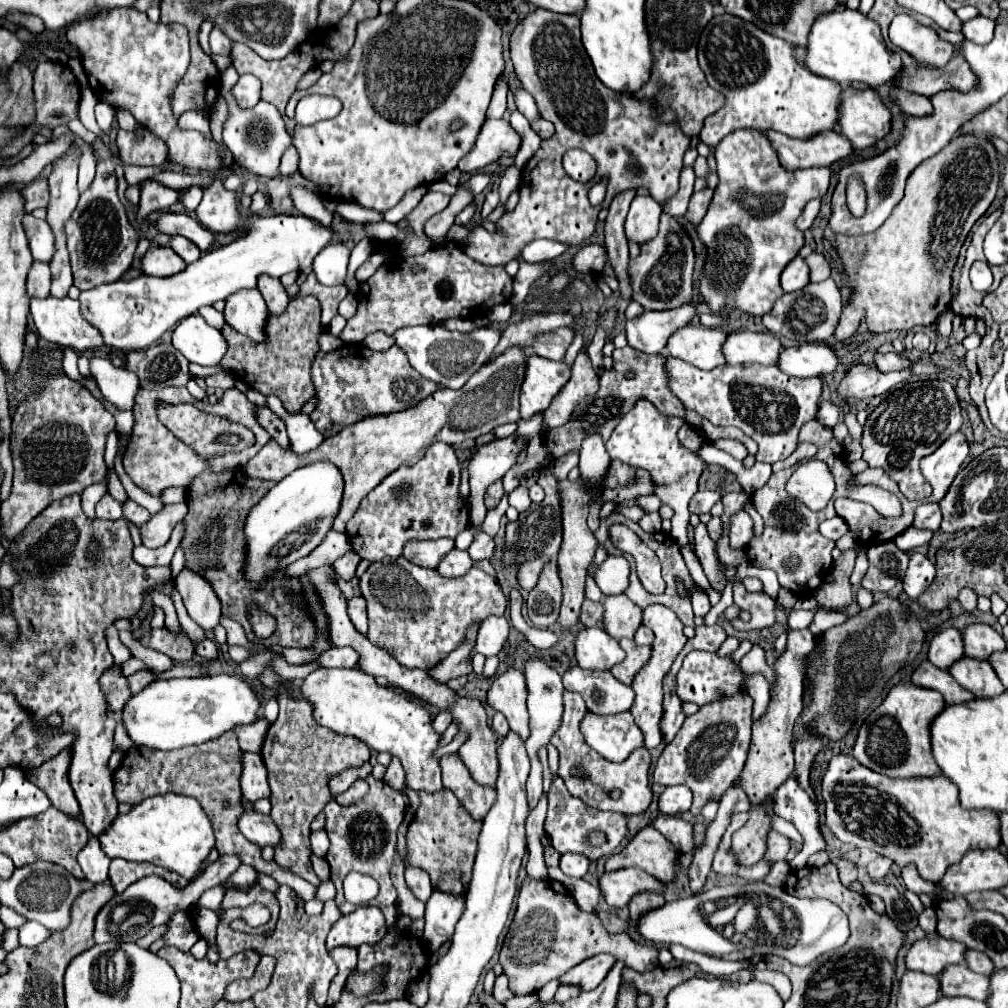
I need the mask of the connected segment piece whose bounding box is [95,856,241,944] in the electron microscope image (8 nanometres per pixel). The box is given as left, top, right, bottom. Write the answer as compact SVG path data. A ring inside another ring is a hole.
M221 856L217 858L213 864L209 864L205 868L205 872L201 872L193 882L189 882L185 888L175 888L171 886L167 880L157 878L157 876L149 876L149 878L141 878L137 882L133 882L125 892L115 894L109 904L105 904L97 918L95 918L95 944L105 944L105 942L137 942L139 938L143 938L153 926L161 926L167 924L171 920L173 914L177 912L187 912L193 910L197 906L199 896L219 884L225 884L225 880L239 868L241 860L237 860L237 856ZM117 906L125 906L125 916L115 922L113 920L113 912Z

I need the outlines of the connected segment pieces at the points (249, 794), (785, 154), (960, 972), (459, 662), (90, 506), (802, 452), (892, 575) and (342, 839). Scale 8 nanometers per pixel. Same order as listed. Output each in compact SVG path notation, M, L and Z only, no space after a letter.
M243 754L241 788L243 788L243 798L251 804L271 796L267 782L267 768L261 760L261 754Z
M767 130L765 134L771 138L773 148L779 154L781 166L787 170L813 168L813 166L827 168L853 152L851 142L835 132L823 132L809 140L795 140L775 130Z
M965 964L945 968L945 974L941 974L939 980L943 996L969 996L983 1002L989 998L989 976L971 972Z
M477 626L469 628L469 640L465 644L461 644L455 652L451 652L445 660L441 660L441 664L433 666L431 670L427 670L427 674L439 682L439 684L445 684L449 682L451 678L457 678L457 676L463 676L463 674L469 674L471 672L471 662L469 662L469 654L473 652L475 648L475 638L477 638Z
M109 474L103 478L103 482L97 482L97 484L91 484L89 488L85 488L85 492L81 494L81 506L83 506L83 512L89 520L95 520L95 504L101 500L101 496L107 492L107 482L109 482Z
M803 442L803 444L801 444L789 458L785 458L783 462L777 462L777 466L779 466L779 470L783 470L783 468L791 468L791 466L803 462L803 460L811 460L813 456L815 456L815 446L813 446L811 442Z
M893 540L869 548L867 558L869 570L861 580L861 586L869 592L891 592L903 580L909 556L899 550Z
M369 762L363 764L361 768L357 768L353 774L355 774L355 778L361 776L369 784L369 792L365 794L365 798L357 800L351 806L341 806L337 802L329 802L323 810L325 816L327 816L325 830L327 830L329 840L331 840L331 846L329 846L329 852L327 852L325 860L329 862L329 868L331 868L331 880L337 886L335 902L345 914L353 912L357 906L343 898L343 878L351 870L367 874L367 876L371 876L379 882L379 894L371 900L371 904L381 908L381 912L385 914L387 926L391 926L397 920L399 912L397 912L397 892L395 892L395 886L389 878L389 868L393 864L397 828L399 828L399 824L403 822L403 816L405 816L405 802L403 802L399 792L389 788L389 784L385 784L383 780L373 778Z

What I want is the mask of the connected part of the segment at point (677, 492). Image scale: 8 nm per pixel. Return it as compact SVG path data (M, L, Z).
M639 400L631 412L627 412L621 422L611 432L611 438L607 440L607 452L611 458L617 458L625 464L631 464L635 468L645 468L653 482L655 482L655 494L661 498L663 504L669 504L673 508L673 528L671 536L677 540L679 546L689 544L689 510L687 504L691 496L697 492L697 480L703 472L703 462L695 458L689 450L685 450L679 440L677 432L683 426L683 420L661 416L647 400Z

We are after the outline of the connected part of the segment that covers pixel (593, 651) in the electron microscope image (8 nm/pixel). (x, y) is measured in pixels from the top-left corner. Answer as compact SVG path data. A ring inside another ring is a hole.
M585 628L577 634L577 664L587 670L611 670L625 658L617 640L609 640L601 628Z

